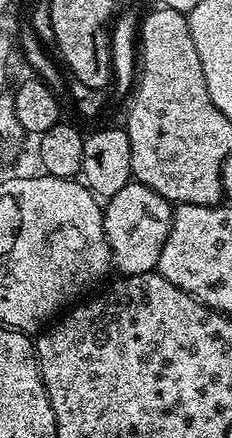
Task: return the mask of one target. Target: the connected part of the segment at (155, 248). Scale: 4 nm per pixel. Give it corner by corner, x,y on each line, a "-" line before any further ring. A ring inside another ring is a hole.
132,182
126,184
117,194
113,194
106,201
103,208
103,225
107,241
113,253
113,264
116,269
120,268
123,276
136,276
158,269
161,250
165,246
165,238
171,233
173,223
172,201
157,193
149,185

